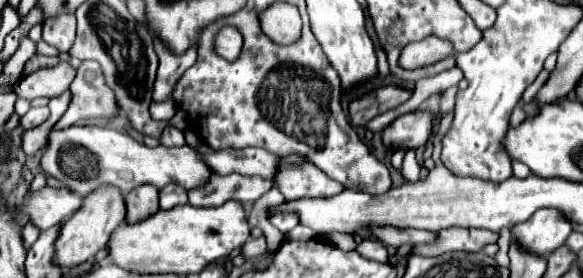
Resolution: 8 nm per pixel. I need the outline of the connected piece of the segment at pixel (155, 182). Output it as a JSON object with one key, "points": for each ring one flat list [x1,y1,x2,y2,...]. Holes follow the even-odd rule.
{"points":[[73,126,73,128,65,128,65,130,53,130,49,134,49,142,47,142,43,156,41,156,41,168,47,176,53,176,53,178,69,184,83,198,89,196,89,192,97,190,99,186,115,186,121,190,123,196,141,184,151,184,155,188,163,188,169,182,175,182,175,184,183,186,185,190,189,190,193,186,203,184,211,176,211,170,201,162,201,156,191,146,147,148,145,144,135,142,125,132,111,130,111,128,99,128,99,126],[73,146,85,148,99,158,99,172,95,176,87,176,85,180,77,180,77,178,71,178,63,172,63,168,61,168,63,150,71,150]]}

